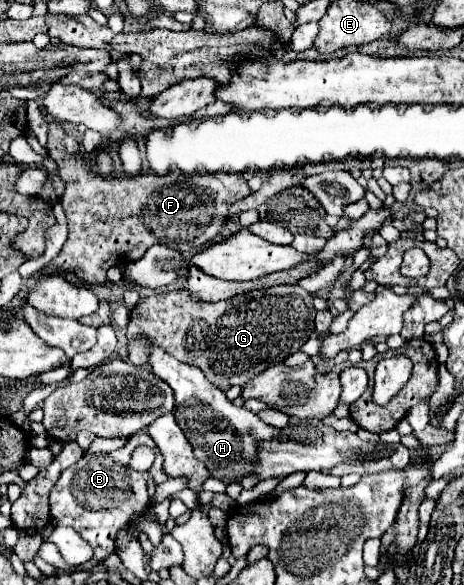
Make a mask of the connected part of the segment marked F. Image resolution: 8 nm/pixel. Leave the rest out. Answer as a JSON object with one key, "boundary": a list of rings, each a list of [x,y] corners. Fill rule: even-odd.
{"boundary":[[[48,123],[48,145],[46,145],[46,149],[48,149],[50,157],[58,163],[58,175],[60,175],[60,179],[64,181],[64,187],[66,187],[66,189],[64,189],[64,195],[60,197],[60,205],[64,207],[64,213],[66,213],[66,219],[68,219],[68,241],[64,243],[62,251],[58,253],[58,257],[52,259],[52,265],[58,267],[58,269],[62,269],[62,271],[66,271],[66,273],[72,273],[76,279],[82,279],[82,281],[92,283],[92,285],[104,285],[104,283],[106,283],[106,271],[108,271],[110,267],[114,267],[114,265],[124,265],[126,261],[128,261],[128,263],[138,261],[138,259],[144,257],[144,253],[146,253],[152,245],[156,245],[156,243],[166,245],[166,247],[176,249],[176,251],[182,251],[182,253],[206,249],[208,245],[212,245],[214,237],[216,237],[216,235],[220,233],[220,229],[224,227],[224,223],[226,223],[224,217],[226,217],[228,209],[230,209],[236,201],[240,201],[240,199],[244,199],[244,197],[248,197],[248,195],[252,193],[250,187],[248,187],[248,181],[244,179],[242,173],[204,173],[204,175],[198,175],[198,173],[196,173],[196,175],[176,175],[176,173],[168,173],[168,175],[164,175],[164,177],[160,177],[160,175],[140,175],[140,177],[108,177],[108,179],[106,179],[106,177],[100,177],[100,175],[96,175],[96,173],[90,171],[90,165],[86,165],[86,159],[78,153],[78,141],[76,141],[74,137],[70,137],[60,123]]]}

